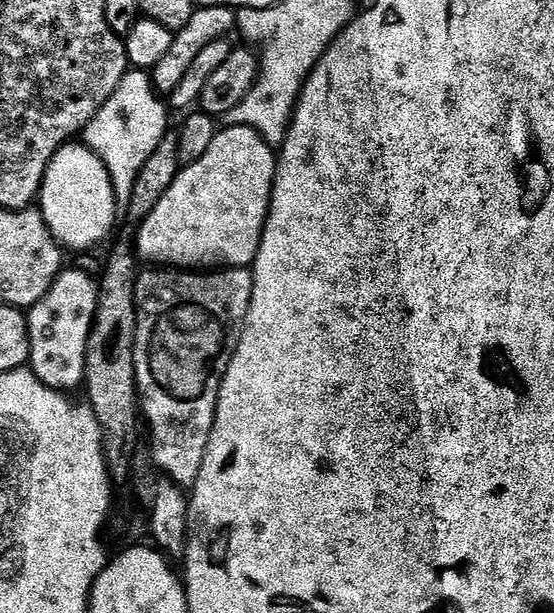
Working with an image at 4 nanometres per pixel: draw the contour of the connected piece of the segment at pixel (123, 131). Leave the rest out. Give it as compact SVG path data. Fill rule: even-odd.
M132 69L122 77L116 99L108 101L107 111L99 114L98 135L88 143L109 171L117 202L129 202L137 177L164 137L168 113L160 100L154 92L151 76L145 70Z

